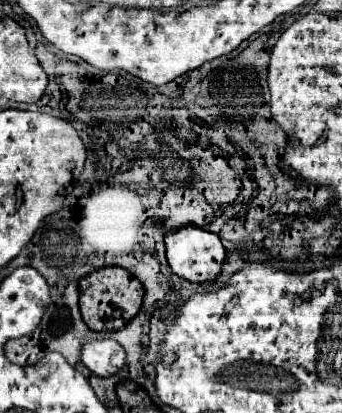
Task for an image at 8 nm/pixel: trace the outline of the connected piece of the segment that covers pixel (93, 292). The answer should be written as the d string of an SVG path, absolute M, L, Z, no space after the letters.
M106 266L104 270L96 270L94 274L88 274L84 280L78 282L78 290L80 290L78 306L82 312L82 320L90 330L96 332L114 330L116 322L128 322L140 310L144 298L144 288L138 282L138 278L134 278L128 270L116 266L114 268Z

